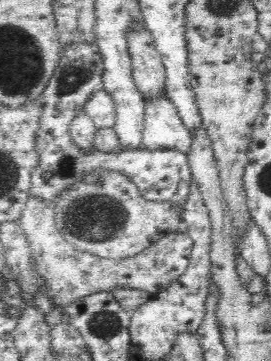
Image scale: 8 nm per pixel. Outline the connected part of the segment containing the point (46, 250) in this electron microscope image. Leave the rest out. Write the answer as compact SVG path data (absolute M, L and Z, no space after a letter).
M30 197L18 221L29 241L36 272L44 280L44 295L53 302L52 313L62 314L64 308L74 300L101 291L141 289L153 296L171 286L171 283L186 271L193 246L186 229L180 229L155 241L149 248L133 257L121 260L104 259L91 253L83 253L67 242L56 228L55 205L55 201Z

